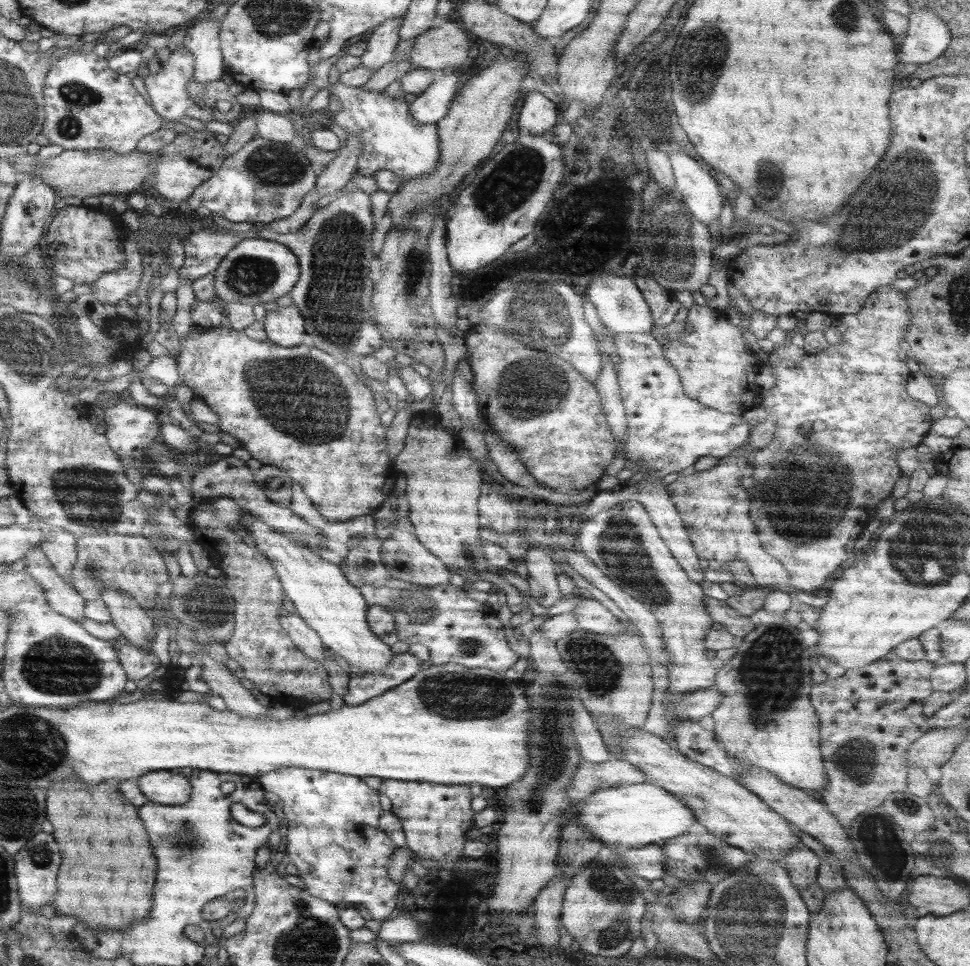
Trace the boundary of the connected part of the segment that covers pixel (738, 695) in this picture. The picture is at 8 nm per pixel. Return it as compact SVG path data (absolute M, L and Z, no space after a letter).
M784 620L758 624L741 638L735 655L717 671L713 686L719 690L721 701L711 713L715 722L714 736L734 764L766 769L781 782L817 797L827 783L827 776L819 747L820 722L808 698L812 688L808 664L810 648L802 643L800 631Z

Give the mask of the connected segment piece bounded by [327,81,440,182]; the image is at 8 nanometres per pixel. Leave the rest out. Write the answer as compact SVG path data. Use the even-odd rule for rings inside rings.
M340 81L330 87L338 100L338 111L328 112L328 124L343 128L348 136L360 136L362 149L357 160L357 172L364 176L378 170L394 171L402 182L424 176L435 169L439 159L440 140L437 126L424 124L411 116L408 97L394 98L378 91L348 86Z

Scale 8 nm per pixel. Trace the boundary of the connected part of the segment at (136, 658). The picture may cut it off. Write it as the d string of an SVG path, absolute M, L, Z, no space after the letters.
M116 642L114 645L127 680L138 683L160 668L160 659L153 652L126 642Z

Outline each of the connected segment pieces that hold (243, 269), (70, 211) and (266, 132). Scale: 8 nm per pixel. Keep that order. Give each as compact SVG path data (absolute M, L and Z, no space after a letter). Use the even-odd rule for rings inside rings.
M260 237L239 240L215 271L216 296L226 304L239 302L250 306L289 294L300 274L298 257L287 246Z
M66 205L55 211L54 216L46 226L43 238L43 254L47 258L53 274L71 280L74 284L89 286L103 274L126 266L126 257L122 242L122 232L118 232L116 222L98 211L86 210L86 206Z
M260 110L255 114L256 136L270 142L295 142L296 131L292 125L292 115L281 115Z

